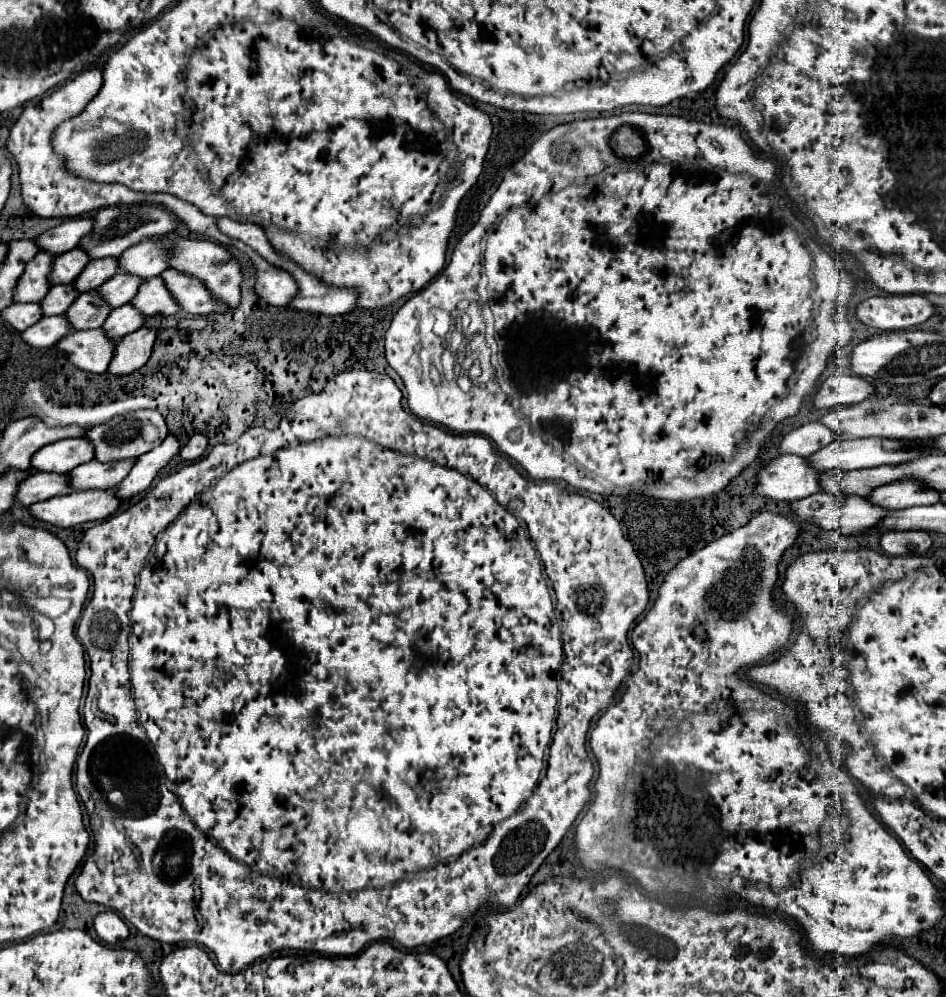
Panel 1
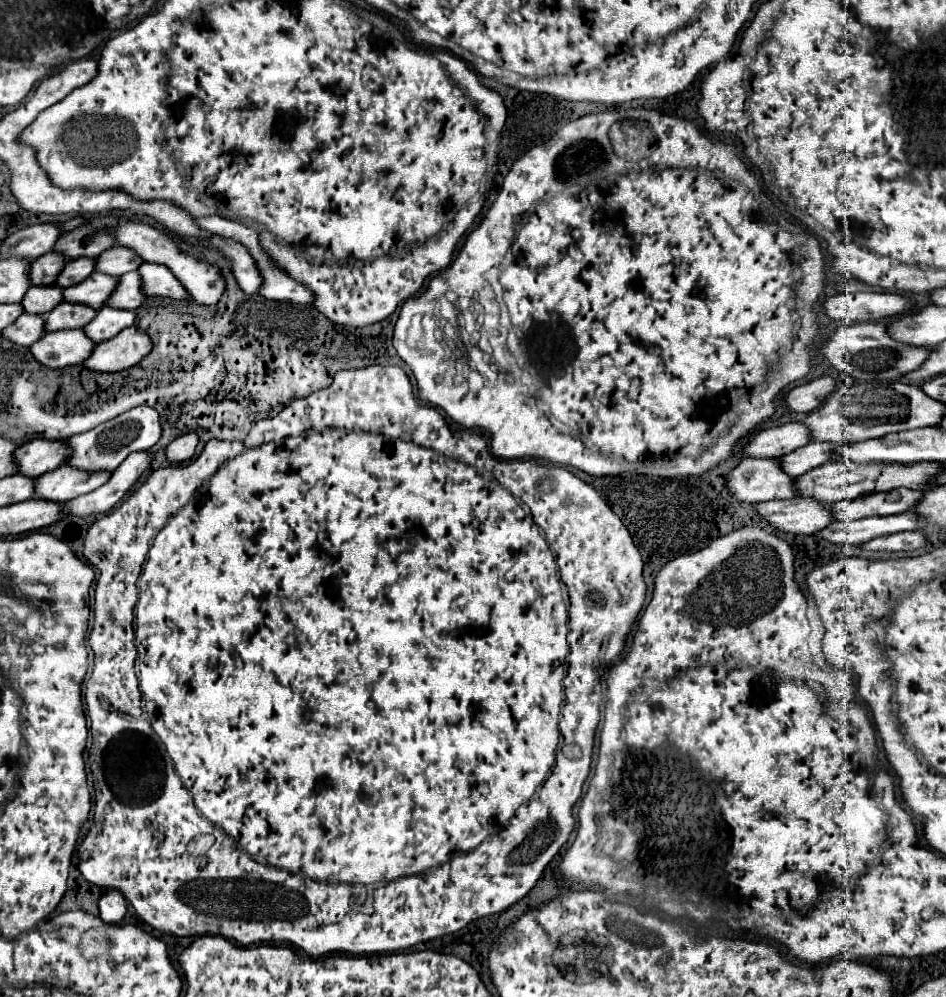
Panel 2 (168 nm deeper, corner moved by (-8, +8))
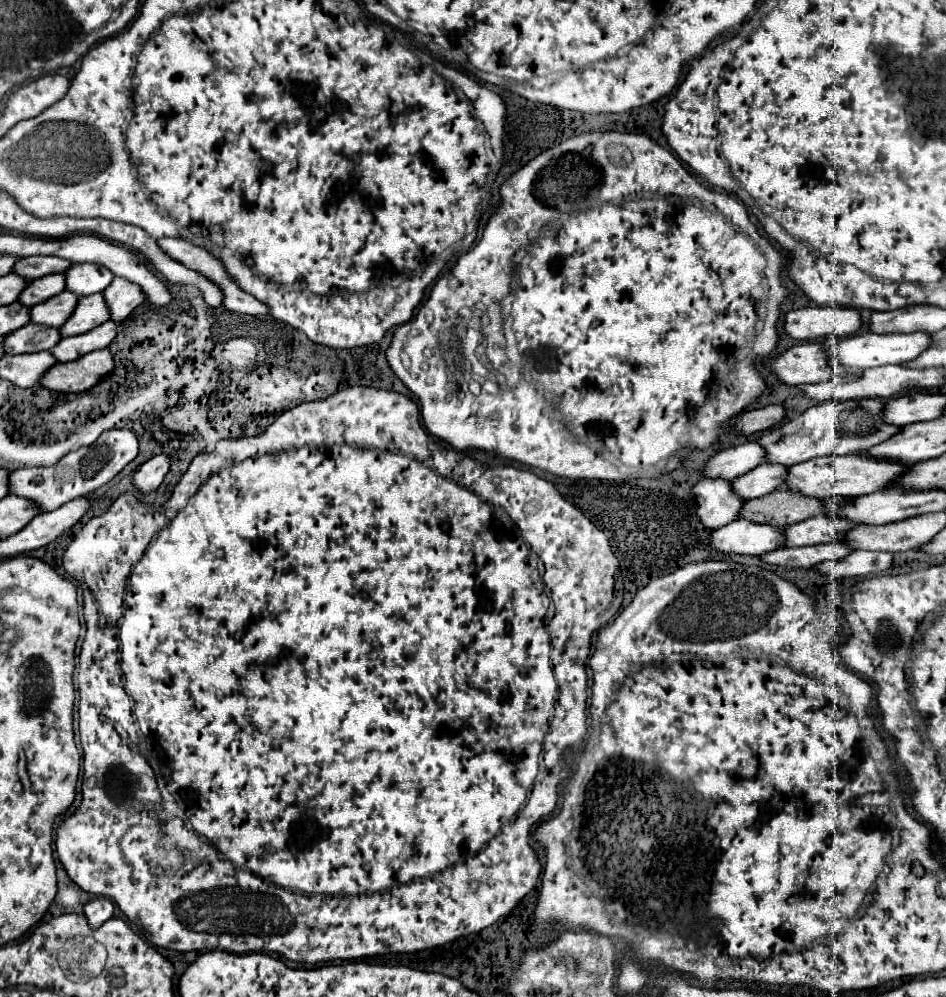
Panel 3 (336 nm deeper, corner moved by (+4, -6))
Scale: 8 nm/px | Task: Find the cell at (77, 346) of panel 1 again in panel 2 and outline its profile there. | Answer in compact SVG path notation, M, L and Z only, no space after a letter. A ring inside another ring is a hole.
M57 330L57 332L45 332L31 348L29 352L33 358L55 370L65 368L73 364L81 364L93 350L93 342L85 338L83 330Z

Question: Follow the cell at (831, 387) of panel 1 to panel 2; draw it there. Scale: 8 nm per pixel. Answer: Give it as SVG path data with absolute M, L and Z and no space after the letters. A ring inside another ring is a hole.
M823 376L823 378L817 378L817 380L811 380L807 384L801 384L793 390L789 390L785 396L783 396L783 402L785 406L791 410L791 412L811 412L815 410L817 406L821 406L821 402L835 390L835 380L829 378L829 376Z

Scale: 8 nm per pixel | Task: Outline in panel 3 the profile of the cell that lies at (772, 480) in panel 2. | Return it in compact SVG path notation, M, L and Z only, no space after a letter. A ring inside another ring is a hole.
M703 478L697 482L693 486L693 498L697 516L711 530L737 520L737 512L741 512L741 504L745 504L745 500L733 492L731 482L721 478Z

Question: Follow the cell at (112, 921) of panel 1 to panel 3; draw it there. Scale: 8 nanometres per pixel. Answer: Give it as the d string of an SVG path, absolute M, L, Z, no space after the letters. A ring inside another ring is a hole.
M95 898L85 904L85 918L91 928L99 928L103 922L113 918L113 902L109 898Z

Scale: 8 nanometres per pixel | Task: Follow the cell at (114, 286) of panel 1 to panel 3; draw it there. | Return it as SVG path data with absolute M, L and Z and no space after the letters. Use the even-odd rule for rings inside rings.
M65 290L41 304L33 306L31 308L31 322L61 328L61 324L65 324L65 320L69 320L69 316L73 314L77 300L79 300L79 296L73 296L73 292Z

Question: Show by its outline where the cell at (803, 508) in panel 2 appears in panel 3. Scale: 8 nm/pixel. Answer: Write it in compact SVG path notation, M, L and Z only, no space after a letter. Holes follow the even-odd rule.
M733 520L731 524L713 530L711 544L719 552L763 556L785 546L785 534L783 528L773 528L771 524L765 526L753 524L751 520Z

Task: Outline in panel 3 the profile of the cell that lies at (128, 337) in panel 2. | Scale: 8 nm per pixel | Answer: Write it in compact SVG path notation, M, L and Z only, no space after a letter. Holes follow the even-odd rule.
M105 348L105 350L89 352L73 362L55 364L41 378L41 384L49 390L65 392L65 394L87 392L95 384L99 384L99 380L109 376L109 372L113 372L113 368L115 368L113 354Z

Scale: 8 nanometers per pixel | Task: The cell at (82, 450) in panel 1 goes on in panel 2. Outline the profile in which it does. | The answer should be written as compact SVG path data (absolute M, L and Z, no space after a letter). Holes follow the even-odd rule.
M39 438L19 446L13 452L13 460L17 464L17 474L23 474L27 478L39 478L41 474L61 466L61 454L65 454L63 442Z

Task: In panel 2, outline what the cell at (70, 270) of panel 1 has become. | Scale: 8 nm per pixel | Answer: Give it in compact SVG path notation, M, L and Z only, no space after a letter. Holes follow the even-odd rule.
M45 254L41 258L35 258L29 264L29 280L33 286L51 286L61 270L61 266L65 266L65 258L61 258L59 254Z

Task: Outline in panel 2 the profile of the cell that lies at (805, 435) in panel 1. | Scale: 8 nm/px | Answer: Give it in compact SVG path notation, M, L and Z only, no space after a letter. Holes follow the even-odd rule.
M789 422L777 428L761 430L753 436L753 440L743 448L743 456L747 458L781 458L799 446L809 442L809 430L801 426L801 422Z

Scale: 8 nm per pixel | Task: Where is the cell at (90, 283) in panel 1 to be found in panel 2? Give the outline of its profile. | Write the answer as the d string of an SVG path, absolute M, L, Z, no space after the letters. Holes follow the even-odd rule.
M77 258L77 260L69 260L63 270L59 272L55 284L61 286L61 288L67 288L67 286L73 286L77 282L83 282L89 274L93 272L93 258Z

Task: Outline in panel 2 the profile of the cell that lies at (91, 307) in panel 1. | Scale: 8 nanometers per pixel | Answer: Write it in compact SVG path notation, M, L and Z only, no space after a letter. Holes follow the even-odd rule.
M69 302L57 304L49 314L45 314L45 332L55 330L67 330L67 328L83 328L87 322L95 318L93 308L85 306L73 306Z

